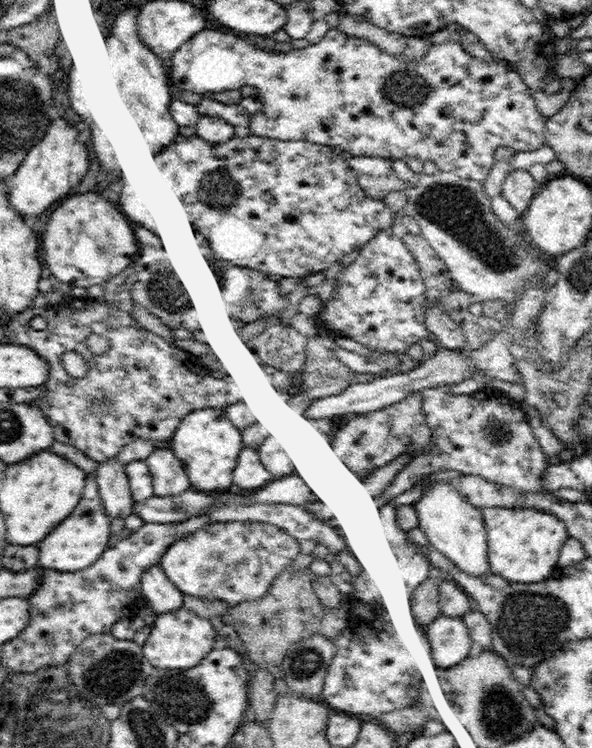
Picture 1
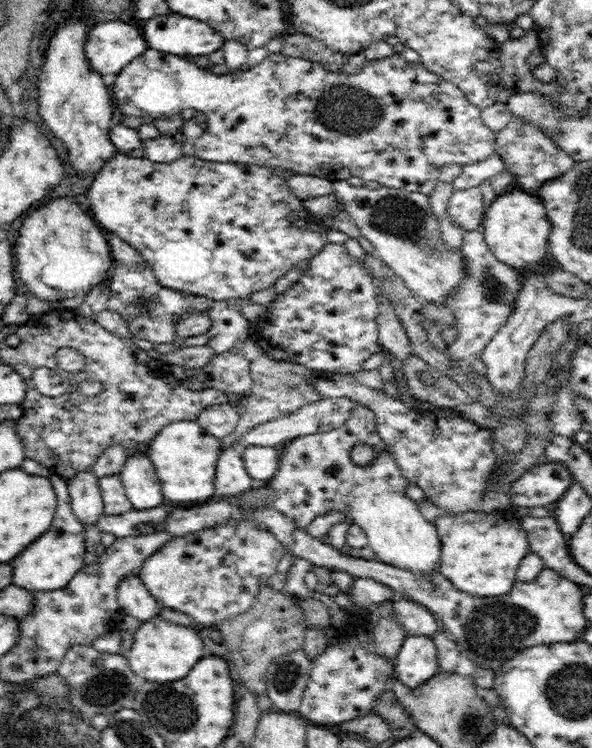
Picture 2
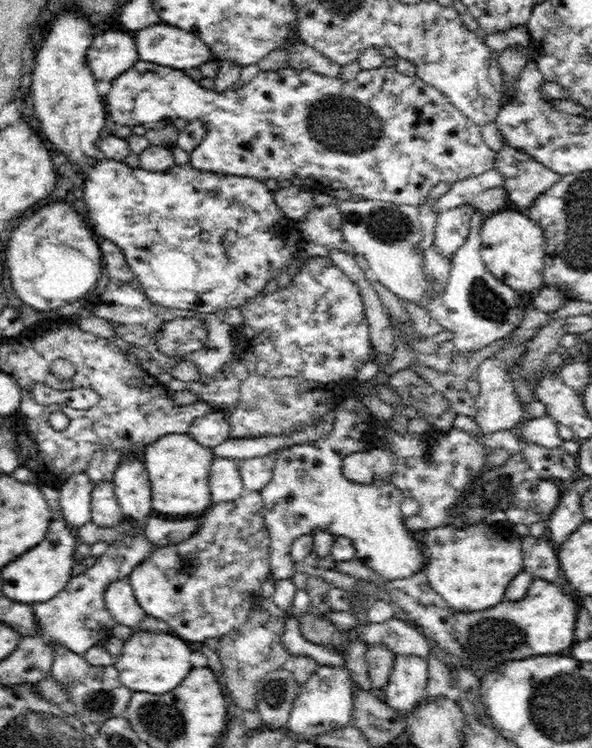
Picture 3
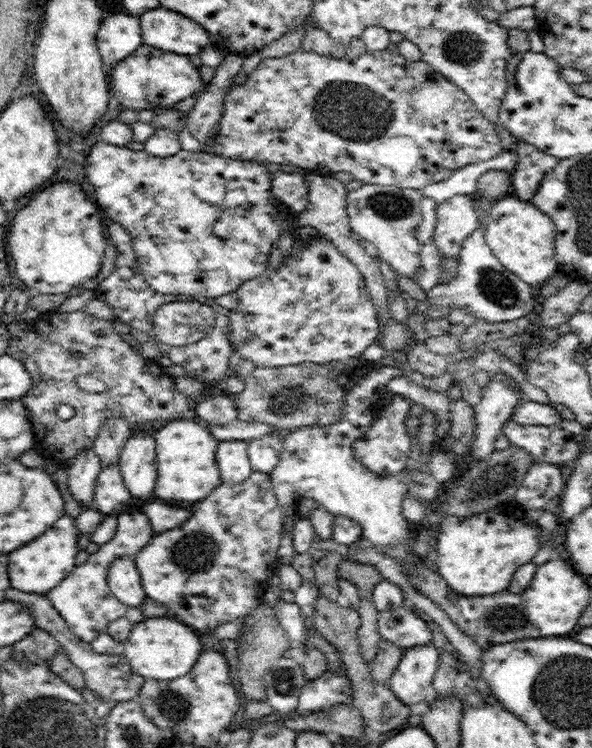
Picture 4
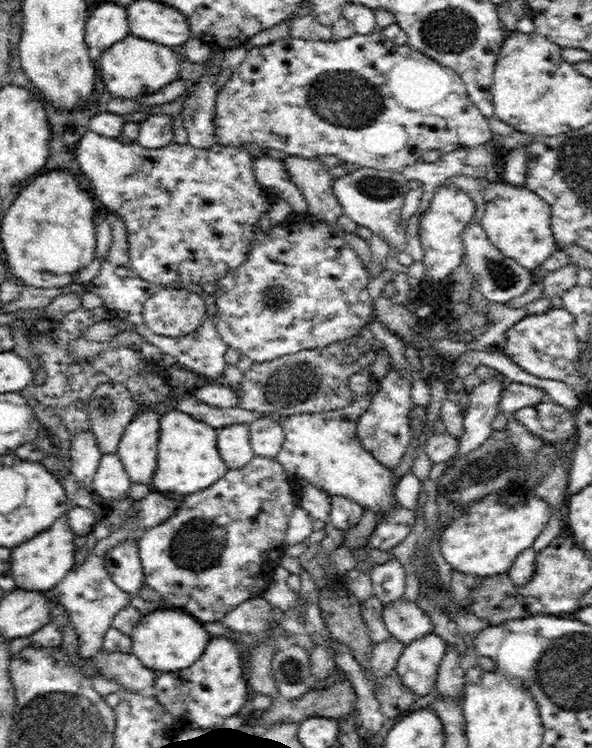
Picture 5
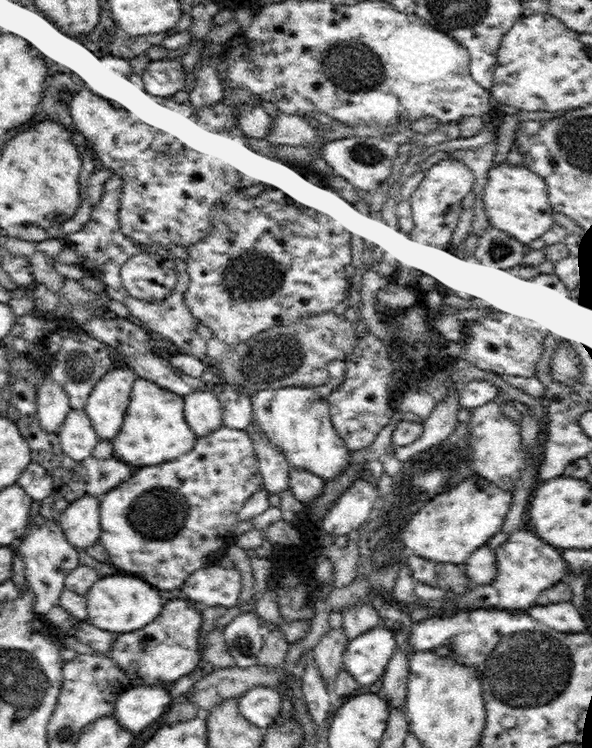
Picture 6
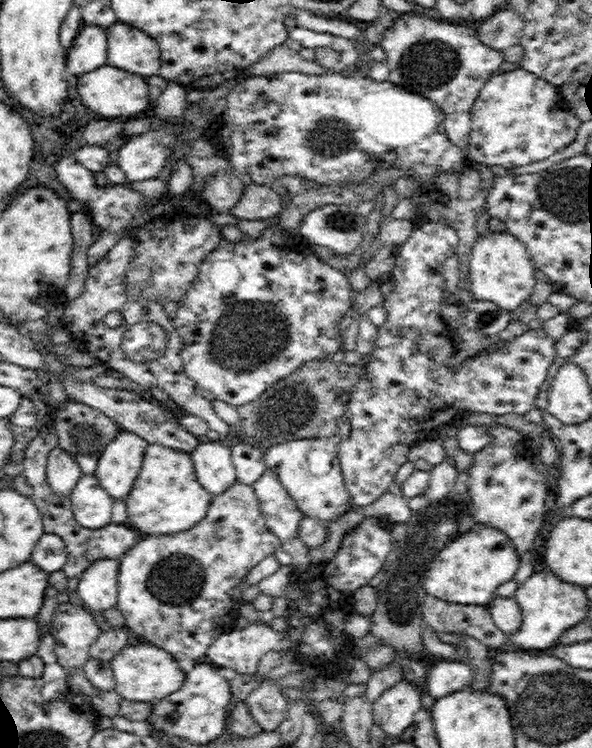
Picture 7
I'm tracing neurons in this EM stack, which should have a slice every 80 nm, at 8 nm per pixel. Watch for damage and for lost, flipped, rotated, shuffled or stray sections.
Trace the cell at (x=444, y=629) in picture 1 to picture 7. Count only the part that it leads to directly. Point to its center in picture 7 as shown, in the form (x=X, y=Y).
(x=399, y=707)

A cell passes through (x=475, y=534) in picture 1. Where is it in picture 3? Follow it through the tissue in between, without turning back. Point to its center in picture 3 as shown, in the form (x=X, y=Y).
(x=308, y=492)

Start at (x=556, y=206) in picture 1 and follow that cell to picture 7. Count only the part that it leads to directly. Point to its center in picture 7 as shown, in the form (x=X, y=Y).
(x=502, y=271)

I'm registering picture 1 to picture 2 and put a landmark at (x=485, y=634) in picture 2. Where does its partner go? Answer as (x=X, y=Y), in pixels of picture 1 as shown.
(x=519, y=622)

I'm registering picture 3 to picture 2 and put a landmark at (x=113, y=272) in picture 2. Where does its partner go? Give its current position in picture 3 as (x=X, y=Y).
(x=106, y=285)

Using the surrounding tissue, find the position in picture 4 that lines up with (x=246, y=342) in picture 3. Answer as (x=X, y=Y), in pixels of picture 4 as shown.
(x=253, y=329)

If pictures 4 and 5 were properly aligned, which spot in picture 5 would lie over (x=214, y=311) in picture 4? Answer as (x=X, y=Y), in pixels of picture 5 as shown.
(x=210, y=302)

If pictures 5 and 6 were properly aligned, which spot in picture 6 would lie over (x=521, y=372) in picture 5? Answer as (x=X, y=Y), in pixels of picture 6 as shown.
(x=494, y=368)

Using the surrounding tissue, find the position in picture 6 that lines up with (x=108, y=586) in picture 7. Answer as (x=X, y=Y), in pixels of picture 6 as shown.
(x=87, y=516)

